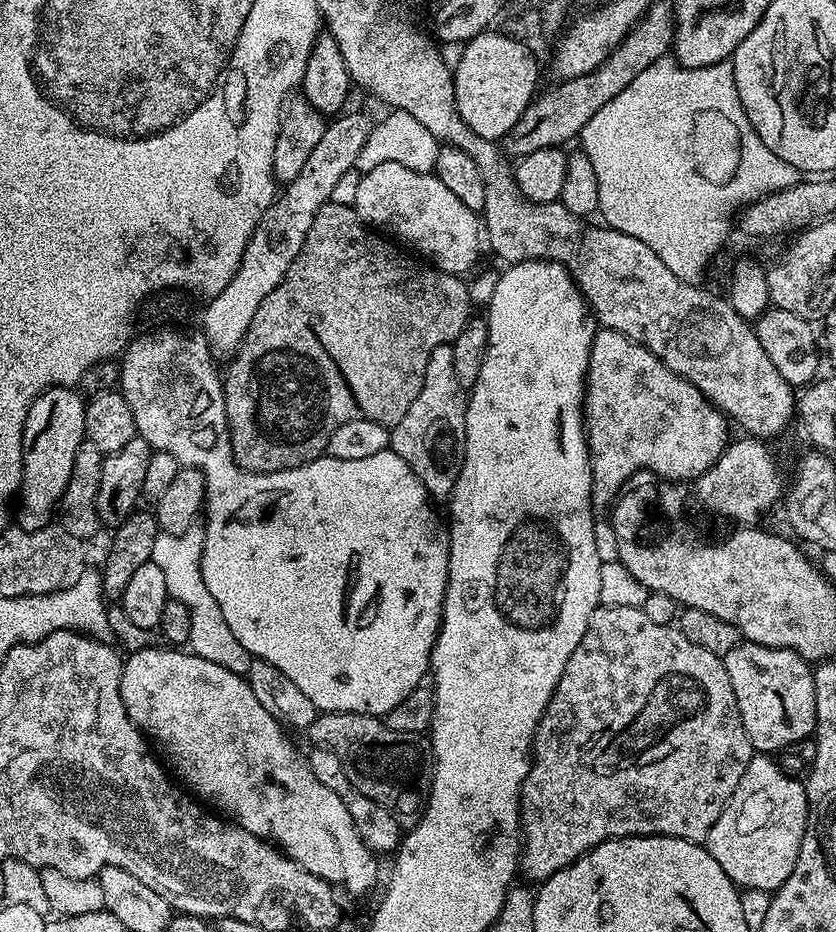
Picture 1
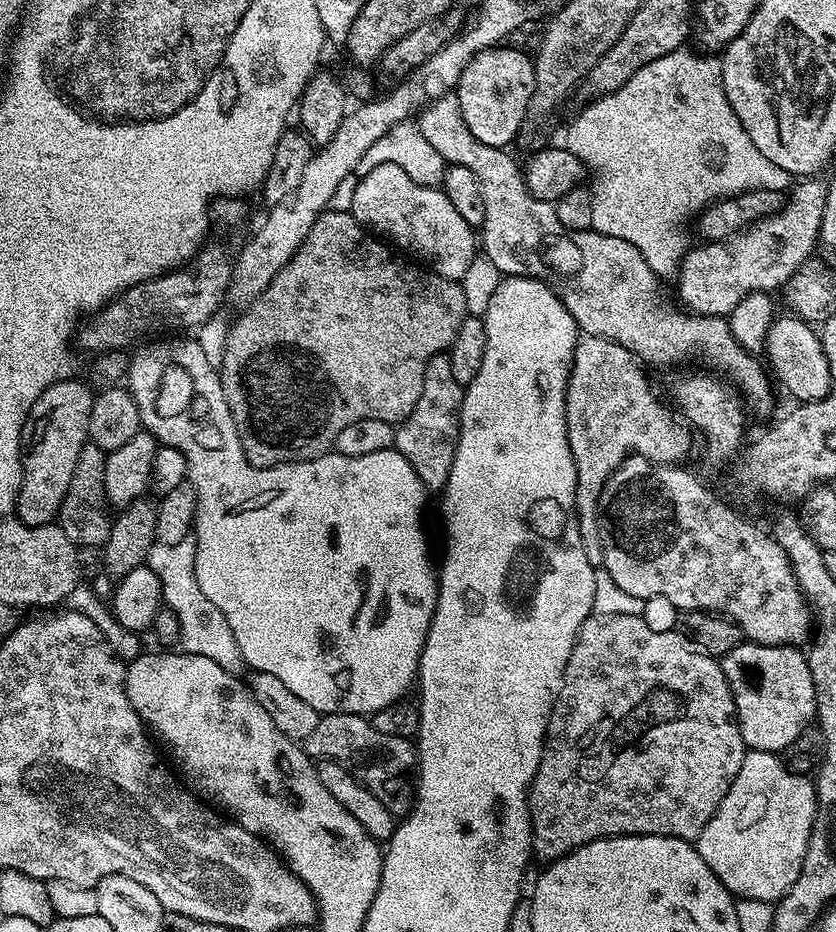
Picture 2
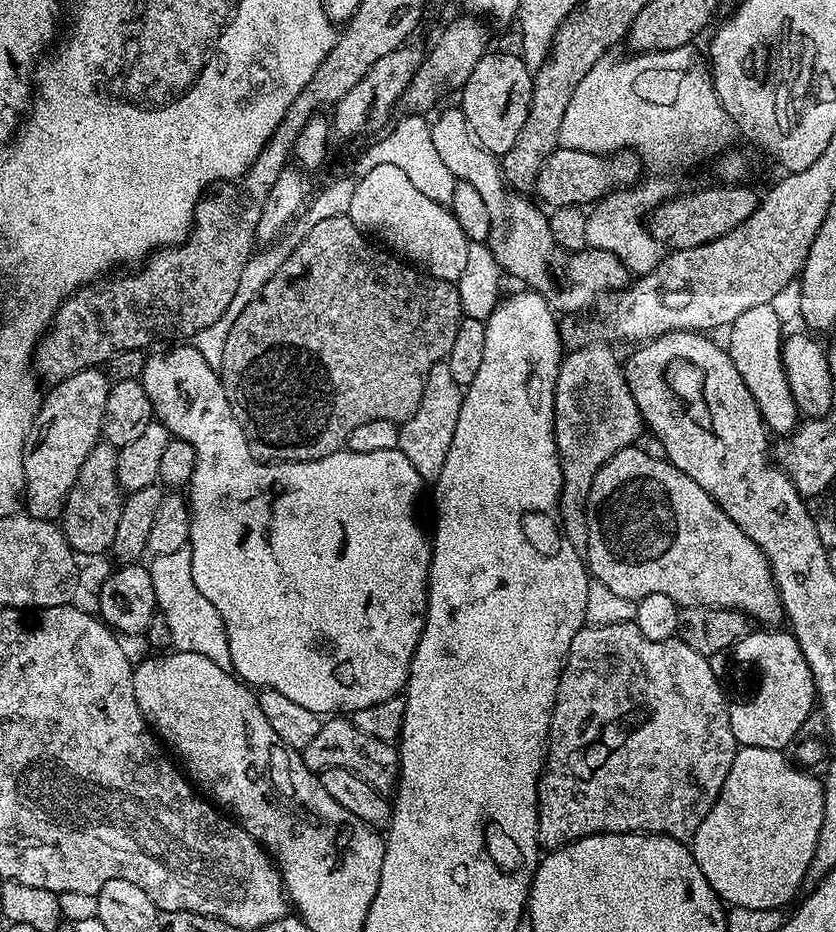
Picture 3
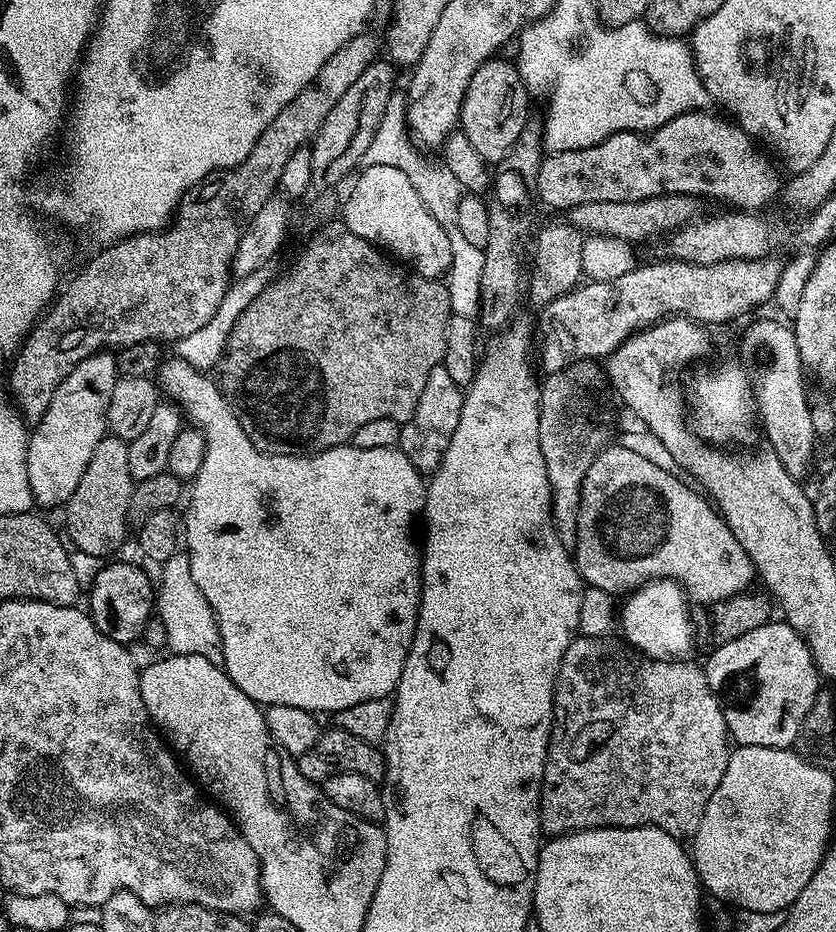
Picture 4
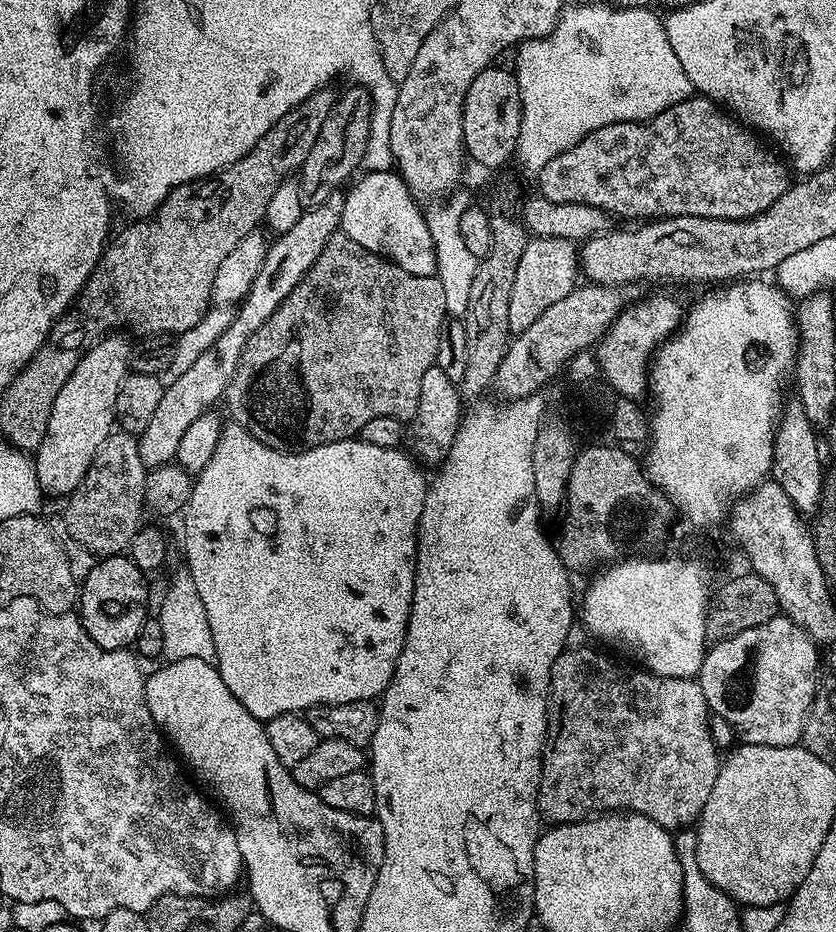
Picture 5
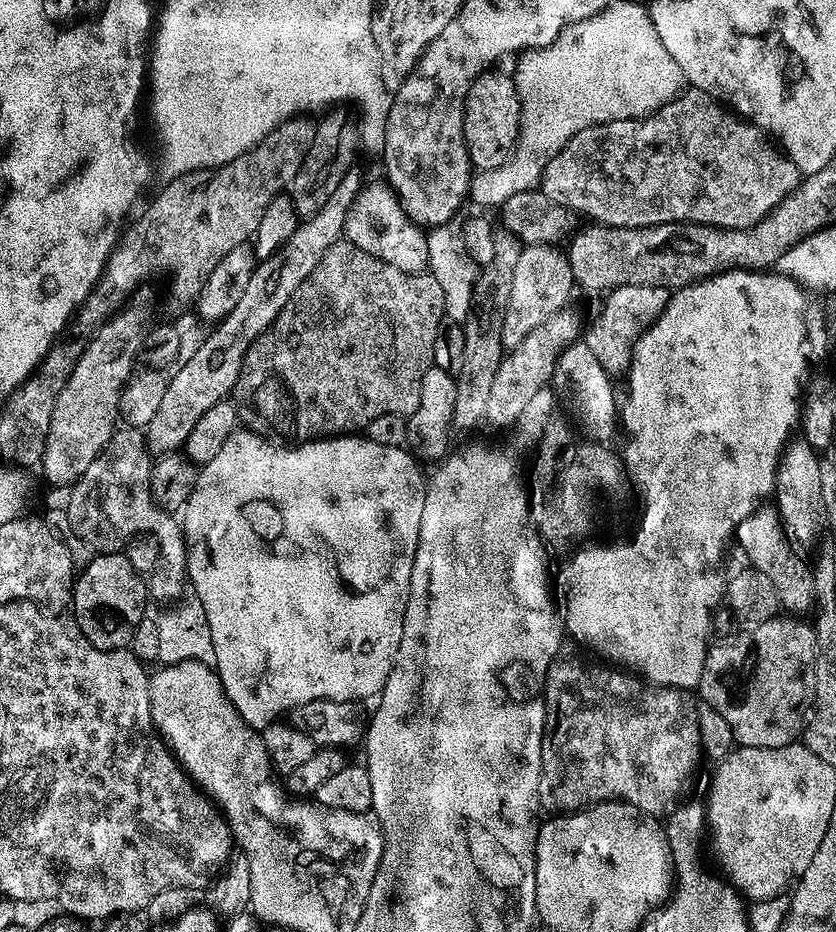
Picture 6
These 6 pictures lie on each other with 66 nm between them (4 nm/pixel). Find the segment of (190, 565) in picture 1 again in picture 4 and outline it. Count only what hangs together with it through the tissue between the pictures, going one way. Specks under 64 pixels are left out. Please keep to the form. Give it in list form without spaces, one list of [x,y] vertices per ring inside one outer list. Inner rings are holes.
[[[177,550],[168,561],[159,565],[158,572],[160,584],[158,580],[154,588],[154,612],[162,618],[162,626],[166,626],[167,651],[178,656],[198,654],[210,662],[223,665],[224,655],[216,615],[210,602],[206,602],[206,594],[198,590],[194,574],[190,574],[187,551]]]

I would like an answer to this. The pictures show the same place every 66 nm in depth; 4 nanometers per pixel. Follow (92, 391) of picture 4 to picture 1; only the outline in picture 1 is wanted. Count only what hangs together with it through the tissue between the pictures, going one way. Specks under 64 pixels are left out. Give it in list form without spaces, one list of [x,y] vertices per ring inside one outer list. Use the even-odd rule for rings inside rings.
[[[53,386],[43,392],[30,406],[30,414],[26,414],[26,426],[22,446],[22,478],[18,503],[14,508],[15,523],[22,530],[42,530],[46,525],[53,523],[57,515],[60,499],[66,490],[66,482],[70,482],[70,470],[74,470],[74,454],[78,454],[78,446],[85,440],[84,427],[86,426],[85,397],[72,386]]]

